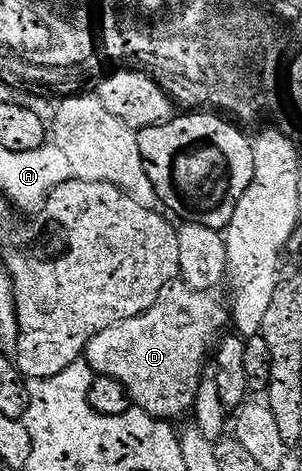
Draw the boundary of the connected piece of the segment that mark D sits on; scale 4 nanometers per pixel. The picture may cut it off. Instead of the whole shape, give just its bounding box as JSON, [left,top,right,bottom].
[83,282,227,422]

